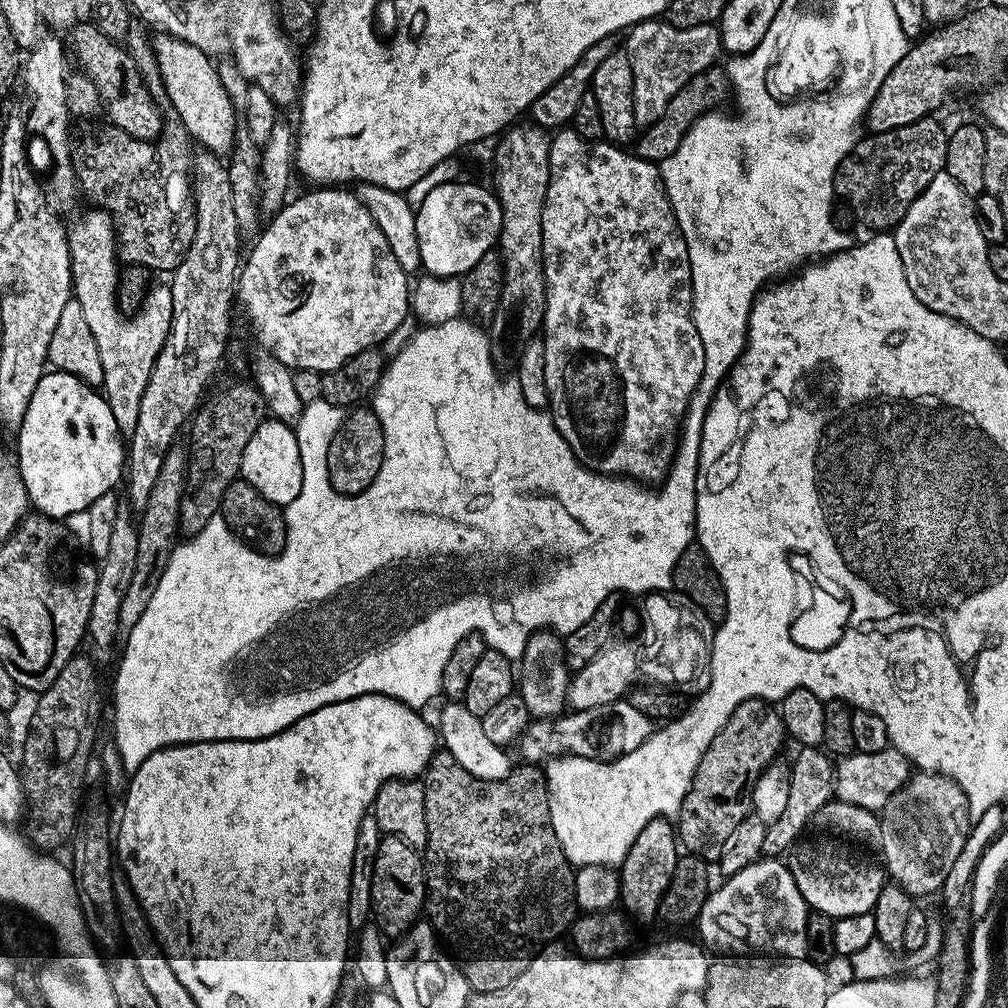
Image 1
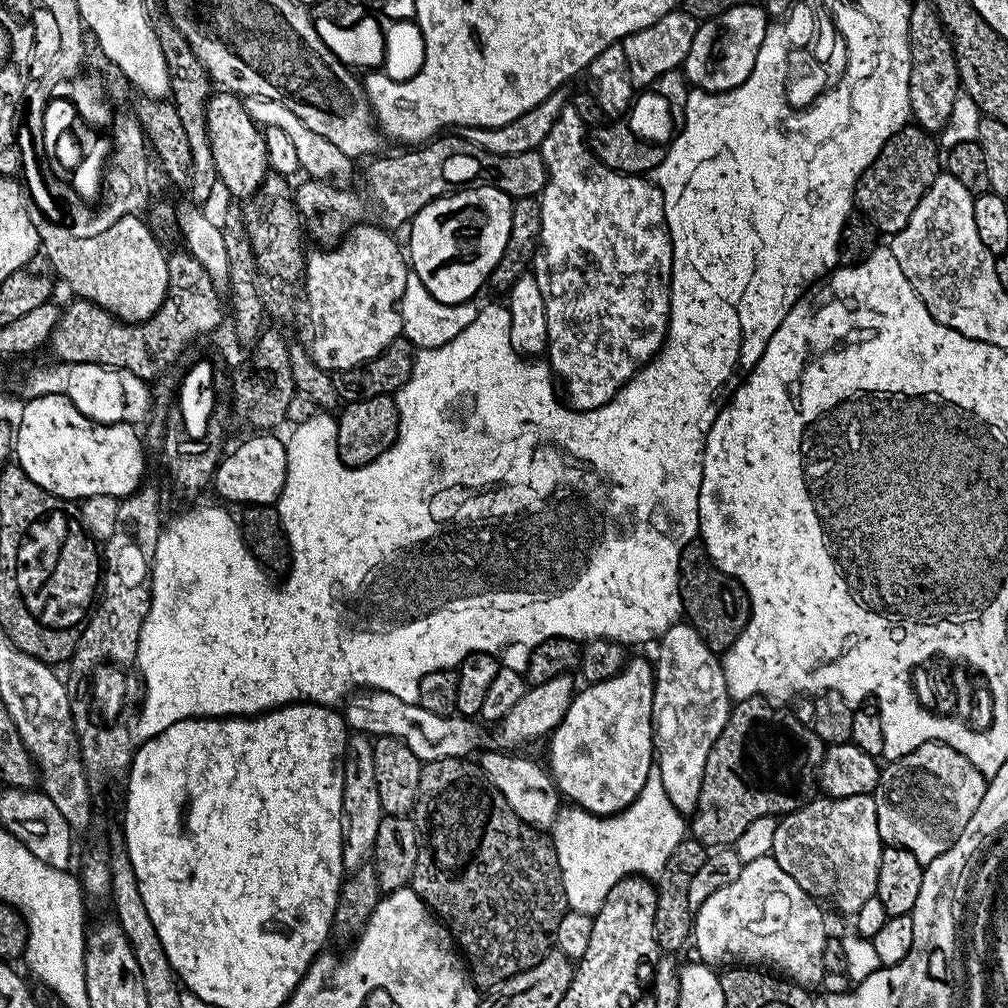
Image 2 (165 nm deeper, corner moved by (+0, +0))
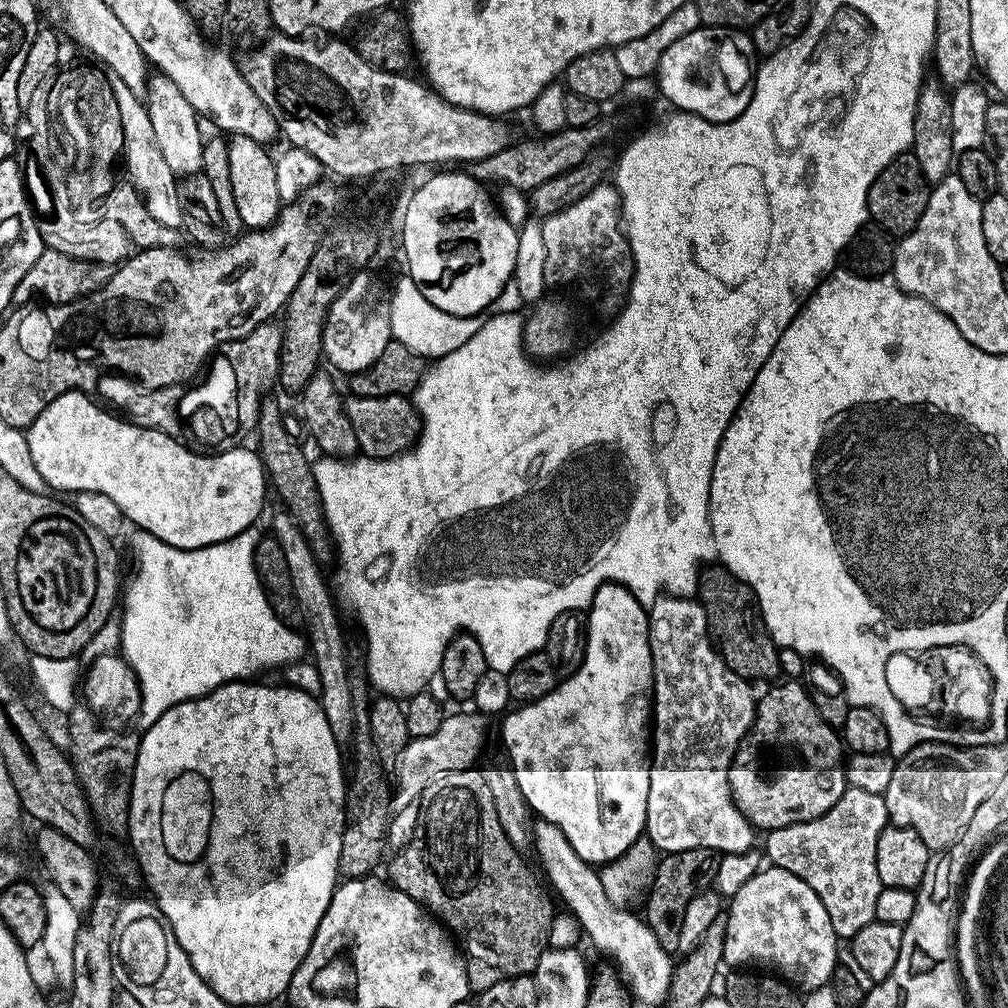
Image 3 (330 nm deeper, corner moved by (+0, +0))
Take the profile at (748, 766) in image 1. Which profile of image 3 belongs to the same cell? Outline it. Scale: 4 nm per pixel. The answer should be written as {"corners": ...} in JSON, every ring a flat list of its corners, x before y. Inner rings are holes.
{"corners":[[785,679,781,688,772,688,759,697,752,729,736,750,736,759,728,770,732,797,753,829,771,830,798,822,810,822,830,810,842,798,848,779,844,777,846,748,842,736,814,710,807,687,799,679]]}

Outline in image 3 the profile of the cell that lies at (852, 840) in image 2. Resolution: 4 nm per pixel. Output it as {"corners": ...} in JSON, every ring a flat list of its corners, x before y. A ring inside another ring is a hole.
{"corners":[[847,787,842,798,838,798,838,802,830,810,826,810,826,814,810,822,798,822,790,826,771,829,767,833,768,841,764,846,762,845,762,848,767,859,775,867,790,870,790,874,802,878,802,882,806,882,806,886,810,886,810,890,818,894,822,906,826,906,826,914,830,914,830,926,834,926,837,937,850,938,858,934,862,926,876,919,878,894,882,887,878,878,876,851,878,850,878,838,889,823,883,796]]}

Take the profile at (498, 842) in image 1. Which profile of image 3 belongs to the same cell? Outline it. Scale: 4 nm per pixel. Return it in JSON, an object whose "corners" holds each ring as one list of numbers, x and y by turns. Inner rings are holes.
{"corners":[[473,766,466,770,454,770,453,772,442,774,438,778,434,778,434,782,430,782,430,786,424,788,419,801,420,817,418,818,417,828,414,830,414,838,410,839,409,844,405,848,397,851,392,856,394,857,392,861,390,861,391,859,387,861,387,864,389,863,389,877,387,876,387,879,392,887,422,905,455,937,463,955,466,957,469,989,481,993,503,980,512,980,515,976,527,976,535,973,538,966,538,958,542,958,542,954,549,947,548,935,550,934,554,909,552,909,551,902,548,901,549,893,546,891,545,885,543,883,540,885,536,881,535,874,528,869,527,862,520,857,523,856,521,849,512,844,510,838,506,838,506,830,502,830,502,822,498,822,498,810,494,810,494,798,490,795,490,786,486,786,486,778,483,771,479,767]]}

